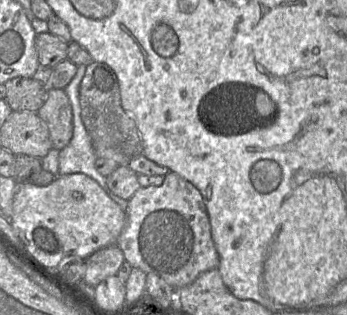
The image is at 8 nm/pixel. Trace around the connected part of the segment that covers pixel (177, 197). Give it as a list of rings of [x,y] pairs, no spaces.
[[[169,172],[160,186],[140,187],[128,200],[126,216],[126,225],[116,244],[133,268],[139,268],[146,274],[157,274],[175,289],[181,289],[194,282],[202,273],[218,268],[219,253],[212,238],[209,215],[202,194],[177,173]]]

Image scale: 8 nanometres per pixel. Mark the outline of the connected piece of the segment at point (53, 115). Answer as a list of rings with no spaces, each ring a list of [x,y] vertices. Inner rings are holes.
[[[48,86],[46,99],[37,111],[46,123],[53,148],[62,150],[73,136],[73,113],[70,100],[63,89]]]

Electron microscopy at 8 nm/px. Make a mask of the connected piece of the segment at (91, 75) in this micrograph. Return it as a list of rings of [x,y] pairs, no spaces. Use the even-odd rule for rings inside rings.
[[[92,61],[79,86],[81,118],[94,149],[112,148],[129,158],[143,154],[141,136],[135,119],[121,105],[121,94],[114,70],[104,62]]]

